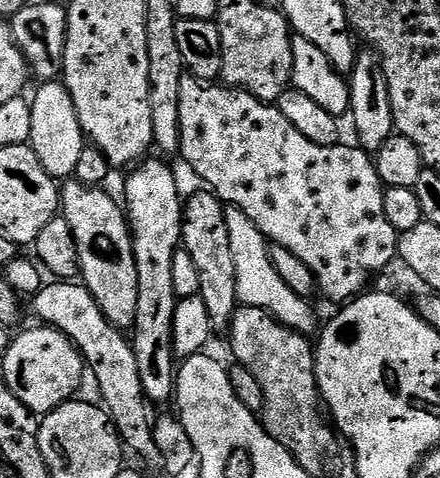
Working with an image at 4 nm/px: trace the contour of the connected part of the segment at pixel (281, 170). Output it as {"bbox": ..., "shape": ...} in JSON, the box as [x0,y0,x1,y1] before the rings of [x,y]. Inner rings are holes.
{"bbox":[177,73,400,305],"shape":[[[184,73],[177,92],[178,99],[177,110],[180,113],[180,147],[178,154],[207,182],[204,184],[214,191],[227,207],[241,209],[241,213],[245,213],[245,217],[249,217],[249,221],[253,221],[253,225],[257,225],[259,232],[274,246],[289,249],[289,253],[294,253],[300,261],[305,261],[305,265],[309,265],[309,269],[313,269],[313,277],[319,285],[318,294],[320,296],[324,295],[325,298],[332,299],[335,305],[346,304],[356,298],[366,288],[363,286],[369,281],[371,283],[393,261],[395,256],[398,256],[400,232],[395,231],[393,225],[389,225],[389,217],[385,217],[385,201],[383,200],[385,185],[379,180],[379,174],[372,156],[368,152],[355,145],[352,145],[352,147],[313,145],[313,141],[309,141],[309,137],[301,137],[301,133],[297,133],[297,129],[293,129],[293,125],[289,125],[289,121],[285,121],[285,117],[280,113],[278,106],[263,103],[247,91],[220,85],[215,81],[194,79],[191,75]]]}

